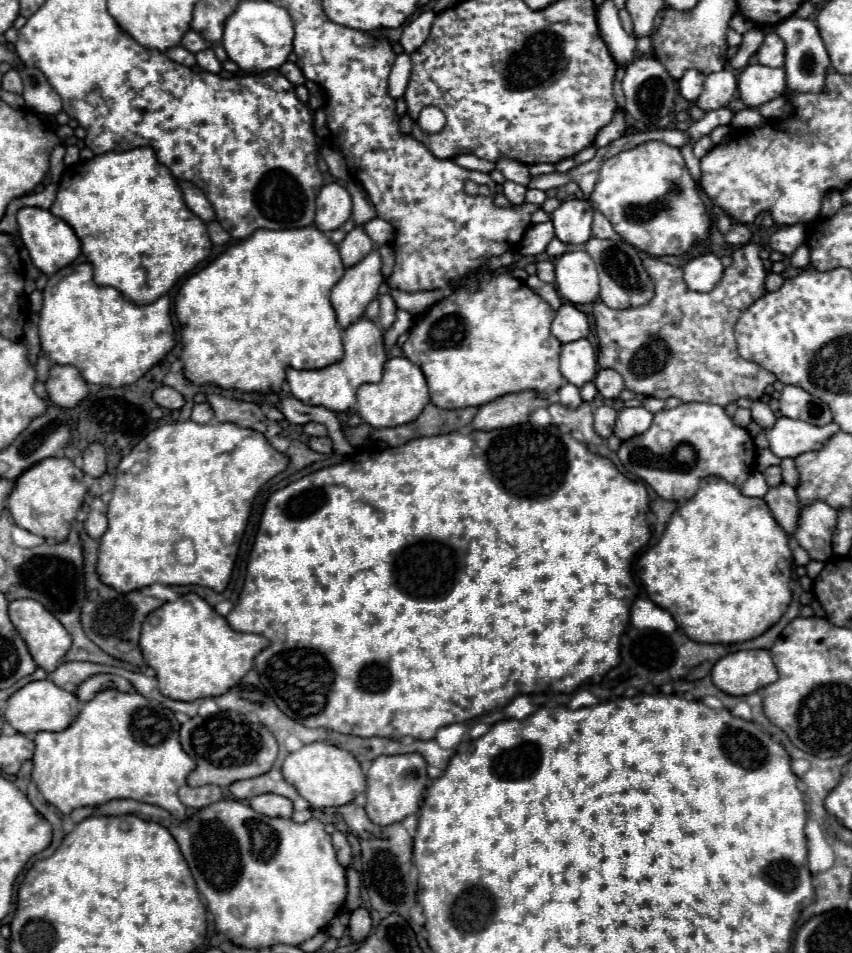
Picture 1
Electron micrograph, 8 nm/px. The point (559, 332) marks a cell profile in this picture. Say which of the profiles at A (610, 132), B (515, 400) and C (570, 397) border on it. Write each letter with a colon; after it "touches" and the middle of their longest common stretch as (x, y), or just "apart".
A: apart
B: apart
C: apart

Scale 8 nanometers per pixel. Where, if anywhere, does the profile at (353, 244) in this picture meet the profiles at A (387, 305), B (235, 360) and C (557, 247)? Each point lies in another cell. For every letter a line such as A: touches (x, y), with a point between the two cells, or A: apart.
A: apart
B: touches (340, 257)
C: apart

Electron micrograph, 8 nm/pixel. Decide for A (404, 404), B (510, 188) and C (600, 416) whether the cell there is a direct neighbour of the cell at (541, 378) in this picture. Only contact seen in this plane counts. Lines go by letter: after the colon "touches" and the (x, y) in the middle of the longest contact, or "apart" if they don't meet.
A: touches (423, 375)
B: apart
C: apart

